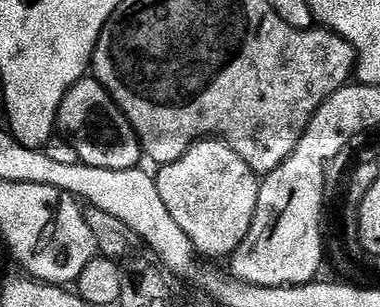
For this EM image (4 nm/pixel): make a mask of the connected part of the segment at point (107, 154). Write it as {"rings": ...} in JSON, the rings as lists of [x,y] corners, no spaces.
{"rings":[[[95,77],[80,79],[64,94],[64,100],[56,114],[56,125],[59,134],[64,134],[61,136],[66,137],[66,142],[76,150],[79,162],[111,171],[141,166],[139,137],[108,90]]]}

